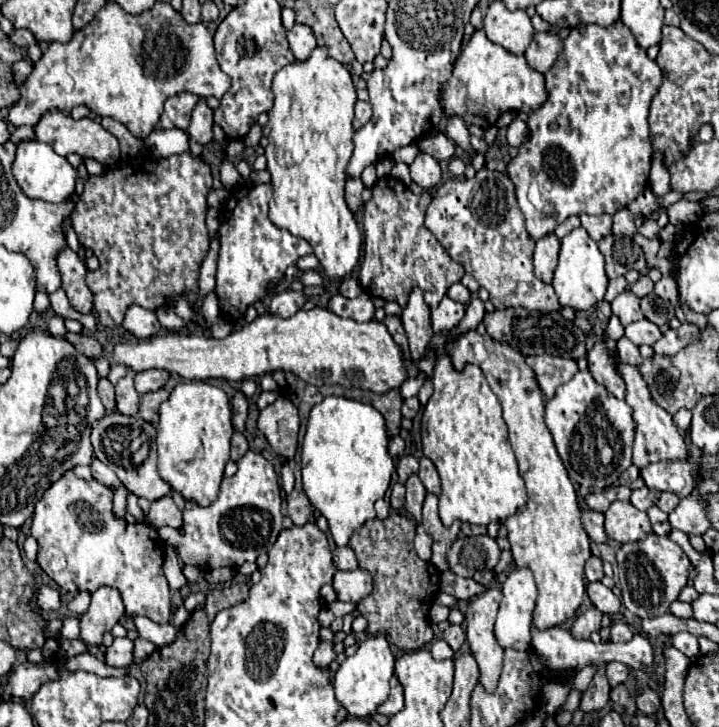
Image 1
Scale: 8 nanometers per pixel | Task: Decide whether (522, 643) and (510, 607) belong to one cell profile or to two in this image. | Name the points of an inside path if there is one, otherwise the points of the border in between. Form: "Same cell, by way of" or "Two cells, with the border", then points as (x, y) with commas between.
Same cell, by way of (513, 625)

